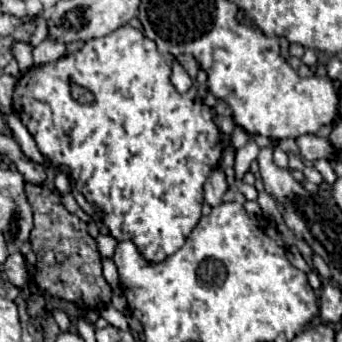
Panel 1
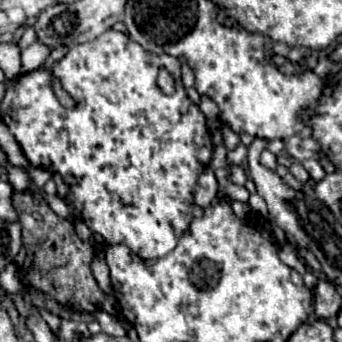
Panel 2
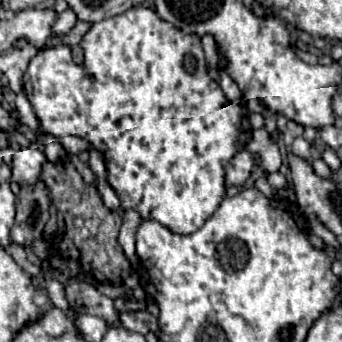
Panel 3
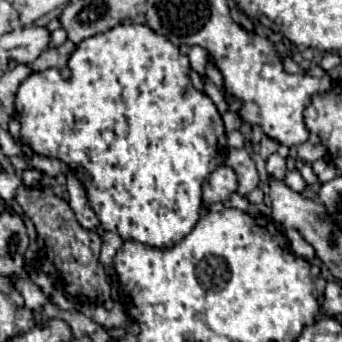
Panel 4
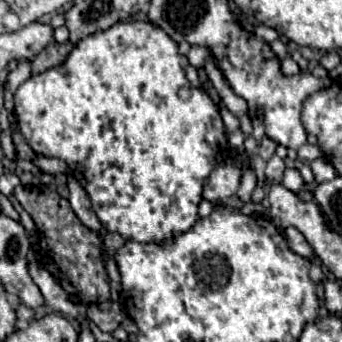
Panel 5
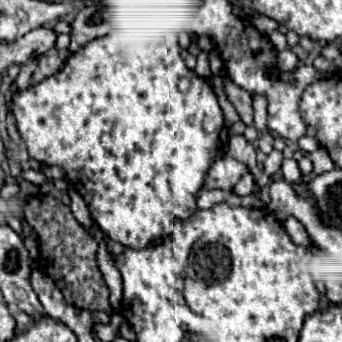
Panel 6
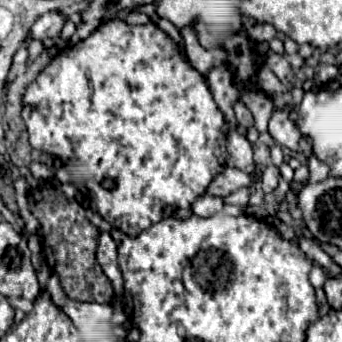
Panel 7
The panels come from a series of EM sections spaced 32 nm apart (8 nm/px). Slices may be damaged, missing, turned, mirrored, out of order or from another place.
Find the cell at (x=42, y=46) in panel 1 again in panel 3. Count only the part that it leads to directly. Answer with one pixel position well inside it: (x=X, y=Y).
(x=66, y=21)

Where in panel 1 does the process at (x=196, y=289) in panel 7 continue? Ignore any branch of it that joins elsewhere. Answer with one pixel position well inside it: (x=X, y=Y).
(x=228, y=303)

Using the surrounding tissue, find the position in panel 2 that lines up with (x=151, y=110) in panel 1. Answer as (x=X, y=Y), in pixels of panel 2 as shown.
(x=138, y=113)

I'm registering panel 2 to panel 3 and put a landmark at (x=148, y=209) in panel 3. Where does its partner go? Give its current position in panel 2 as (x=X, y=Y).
(x=118, y=234)

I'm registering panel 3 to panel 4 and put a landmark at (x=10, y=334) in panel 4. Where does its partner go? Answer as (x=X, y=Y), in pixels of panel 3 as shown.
(x=28, y=309)

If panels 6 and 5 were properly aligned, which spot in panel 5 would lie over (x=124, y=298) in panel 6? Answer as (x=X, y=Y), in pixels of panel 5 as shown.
(x=124, y=290)

